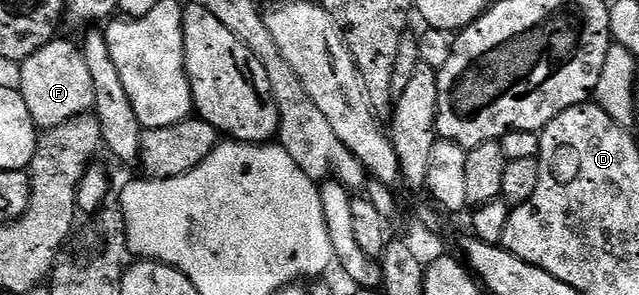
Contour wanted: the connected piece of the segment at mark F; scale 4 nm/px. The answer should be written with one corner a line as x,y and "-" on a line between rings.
57,37
51,39
38,53
19,64
20,96
26,101
26,109
30,109
30,117
37,128
57,127
79,115
87,115
96,106
94,80
90,77
90,69
86,66
86,57
79,46
76,47
68,39

